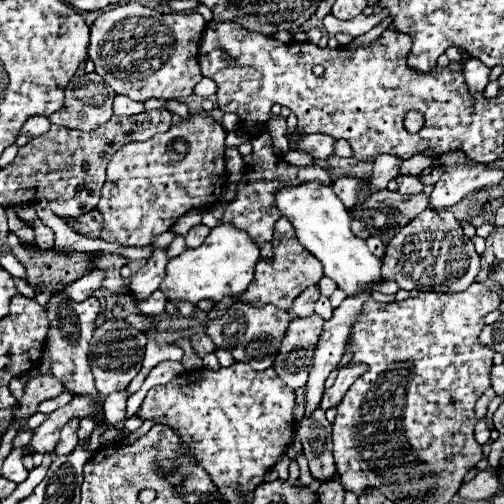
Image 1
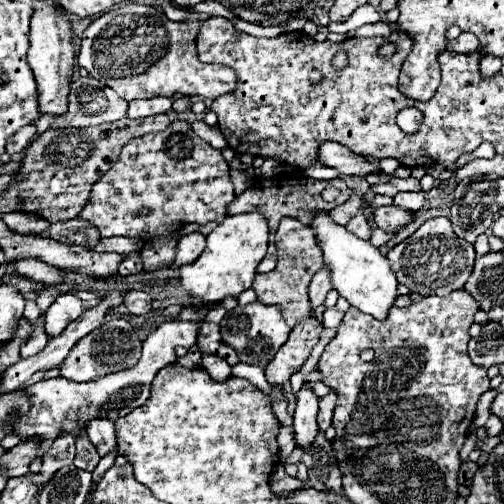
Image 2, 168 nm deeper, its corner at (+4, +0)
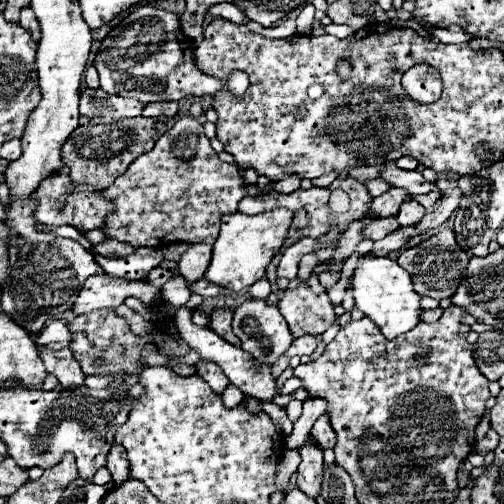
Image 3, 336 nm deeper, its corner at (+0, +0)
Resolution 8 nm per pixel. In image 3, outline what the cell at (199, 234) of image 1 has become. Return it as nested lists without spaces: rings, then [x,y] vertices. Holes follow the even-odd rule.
[[[193,244],[179,260],[179,272],[187,282],[195,282],[203,278],[211,260],[211,246],[209,244]]]

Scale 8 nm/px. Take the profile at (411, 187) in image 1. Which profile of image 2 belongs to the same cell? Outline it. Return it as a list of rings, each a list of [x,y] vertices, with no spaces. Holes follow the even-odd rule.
[[[399,192],[395,198],[393,198],[393,204],[403,208],[405,212],[411,212],[415,214],[417,210],[423,208],[425,204],[425,192]]]

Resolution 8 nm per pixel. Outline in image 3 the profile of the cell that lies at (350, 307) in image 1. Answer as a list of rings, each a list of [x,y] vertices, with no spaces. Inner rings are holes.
[[[311,434],[307,436],[305,444],[299,448],[301,464],[297,470],[297,486],[311,498],[315,498],[321,490],[321,470],[323,470],[323,450],[317,442],[313,442]]]

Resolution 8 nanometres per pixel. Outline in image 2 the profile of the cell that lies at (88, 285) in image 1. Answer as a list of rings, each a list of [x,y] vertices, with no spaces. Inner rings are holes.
[[[73,292],[57,296],[55,302],[49,306],[49,310],[45,312],[47,336],[51,336],[51,338],[59,336],[73,320],[77,320],[81,316],[81,312],[83,312],[83,304]]]

